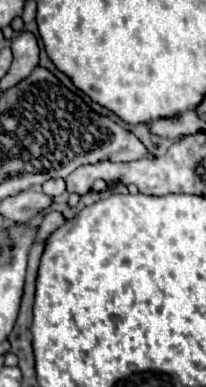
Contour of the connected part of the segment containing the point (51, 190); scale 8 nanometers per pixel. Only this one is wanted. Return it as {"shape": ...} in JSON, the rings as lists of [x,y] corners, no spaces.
{"shape":[[[54,178],[54,180],[48,180],[42,184],[42,190],[44,194],[48,196],[60,196],[66,192],[66,182],[62,178]]]}

